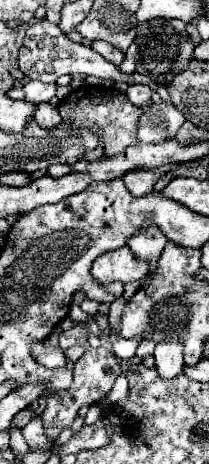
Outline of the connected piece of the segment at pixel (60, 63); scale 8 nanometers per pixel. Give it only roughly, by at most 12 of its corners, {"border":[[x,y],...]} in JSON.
{"border":[[48,19],[28,27],[18,67],[30,79],[94,75],[130,85],[132,75]]}

